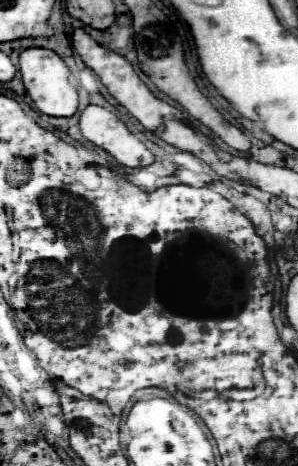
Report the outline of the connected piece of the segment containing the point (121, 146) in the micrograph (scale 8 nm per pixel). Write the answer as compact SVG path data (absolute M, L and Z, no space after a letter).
M88 105L80 113L80 129L88 141L114 155L114 159L126 167L146 167L154 163L150 149L106 107Z

